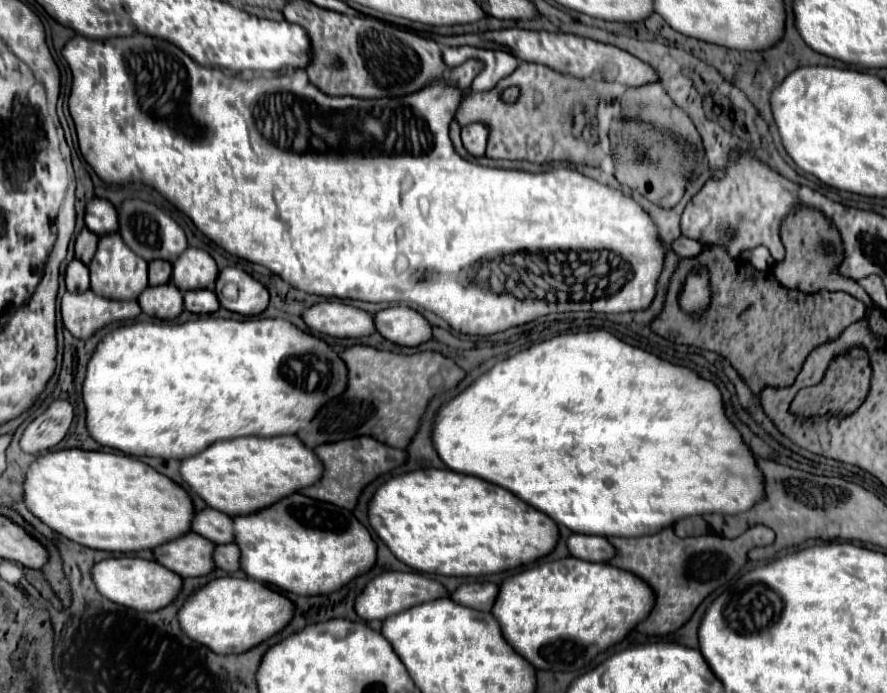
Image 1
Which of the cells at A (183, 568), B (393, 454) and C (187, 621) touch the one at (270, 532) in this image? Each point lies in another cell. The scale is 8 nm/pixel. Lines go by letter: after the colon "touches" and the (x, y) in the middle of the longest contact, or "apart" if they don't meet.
A: apart
B: touches (325, 502)
C: touches (258, 580)

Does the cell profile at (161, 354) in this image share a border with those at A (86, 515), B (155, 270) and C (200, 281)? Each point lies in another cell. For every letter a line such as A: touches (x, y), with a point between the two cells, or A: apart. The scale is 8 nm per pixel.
A: touches (123, 453)
B: apart
C: apart

